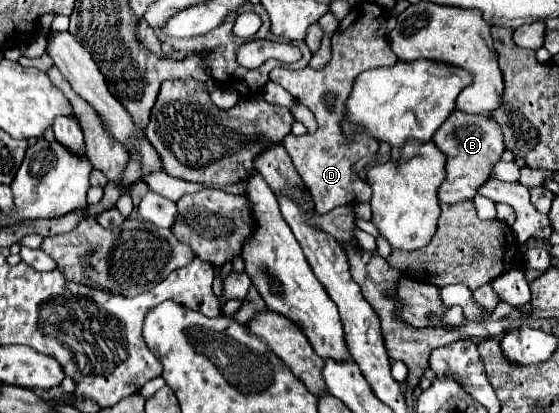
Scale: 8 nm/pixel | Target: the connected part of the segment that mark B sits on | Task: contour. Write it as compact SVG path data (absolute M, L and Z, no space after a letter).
M455 110L439 126L439 130L433 134L433 142L443 154L447 154L447 178L439 188L439 202L443 204L455 204L459 200L473 198L477 194L477 188L487 182L493 164L497 164L501 160L501 154L505 152L503 130L495 120L461 110Z

